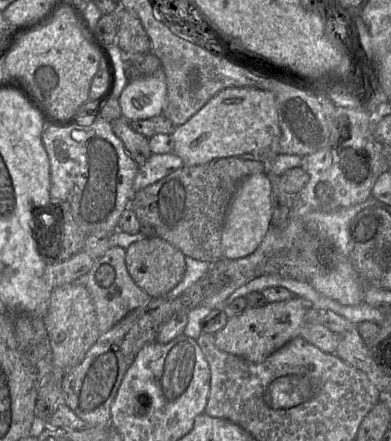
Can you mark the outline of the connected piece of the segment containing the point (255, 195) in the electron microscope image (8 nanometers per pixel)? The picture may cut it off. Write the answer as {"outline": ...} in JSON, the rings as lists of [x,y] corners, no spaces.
{"outline":[[[255,173],[244,178],[238,185],[228,206],[221,237],[222,256],[227,259],[245,257],[259,246],[272,218],[272,182],[266,173]]]}

